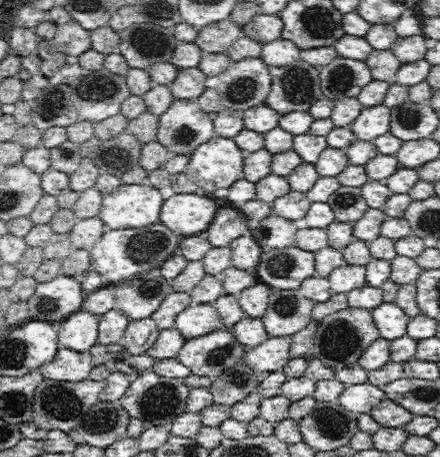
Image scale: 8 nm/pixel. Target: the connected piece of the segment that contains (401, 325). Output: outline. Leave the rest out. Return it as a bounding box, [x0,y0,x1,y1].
[372,301,411,340]

